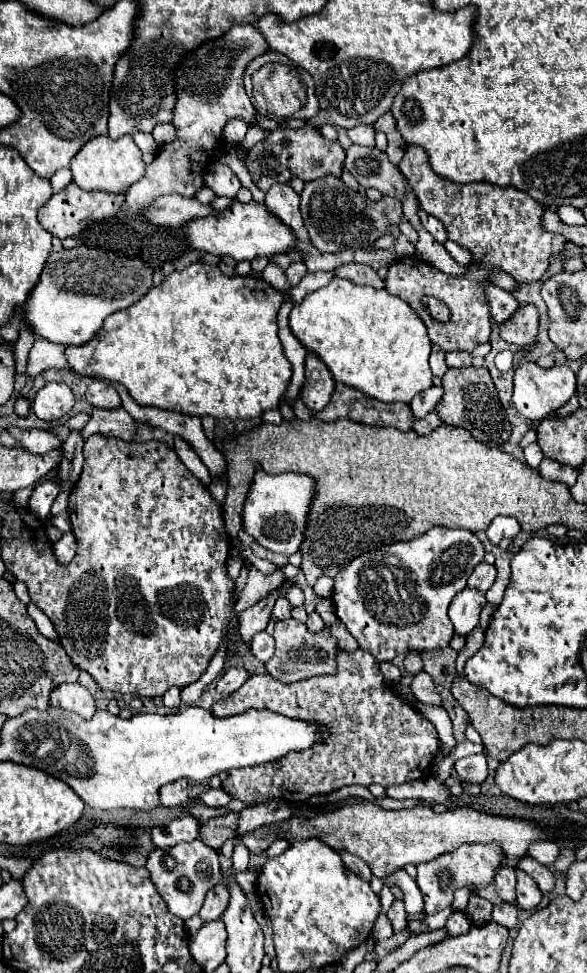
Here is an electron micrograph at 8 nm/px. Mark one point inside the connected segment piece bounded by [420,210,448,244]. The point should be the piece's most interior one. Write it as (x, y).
(429, 222)

